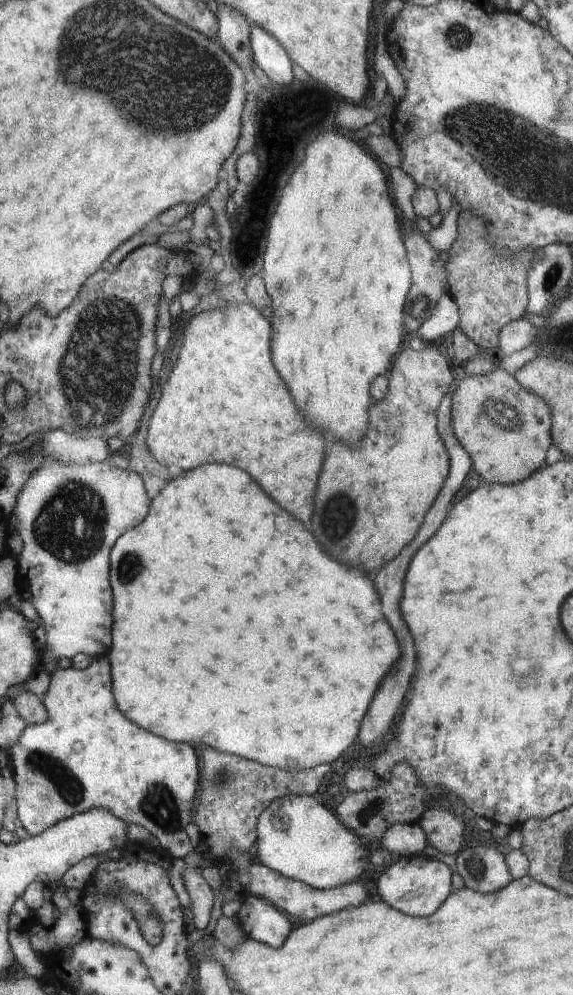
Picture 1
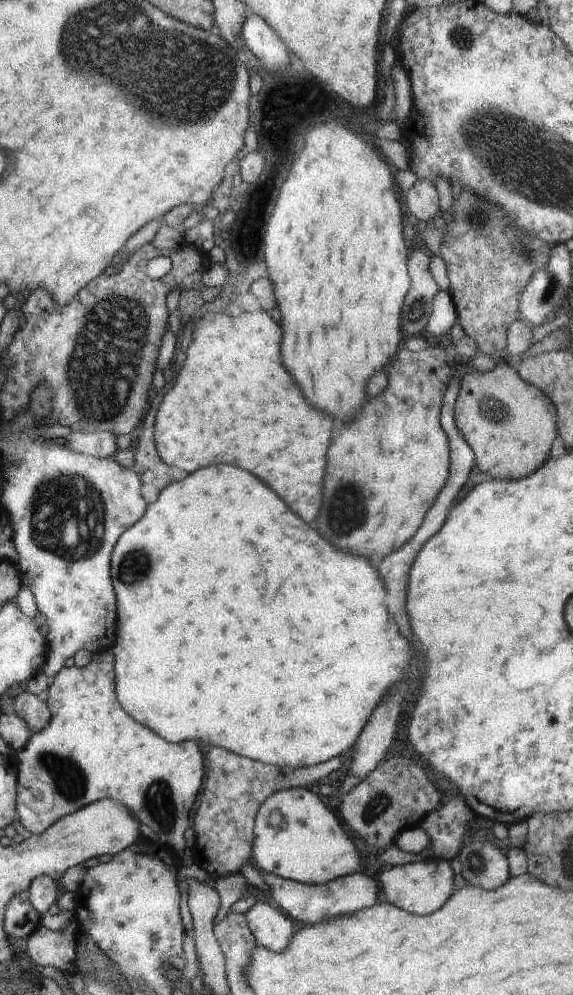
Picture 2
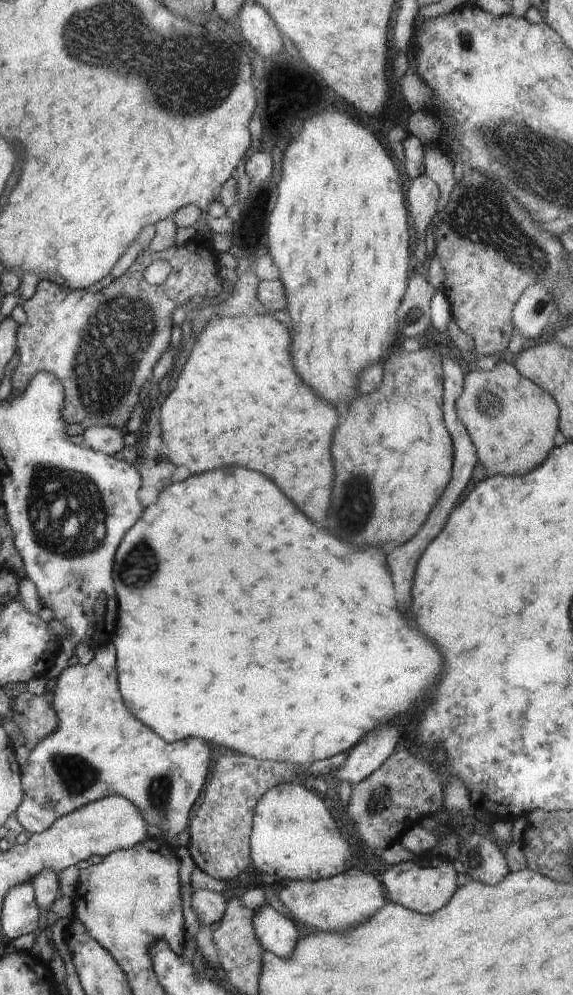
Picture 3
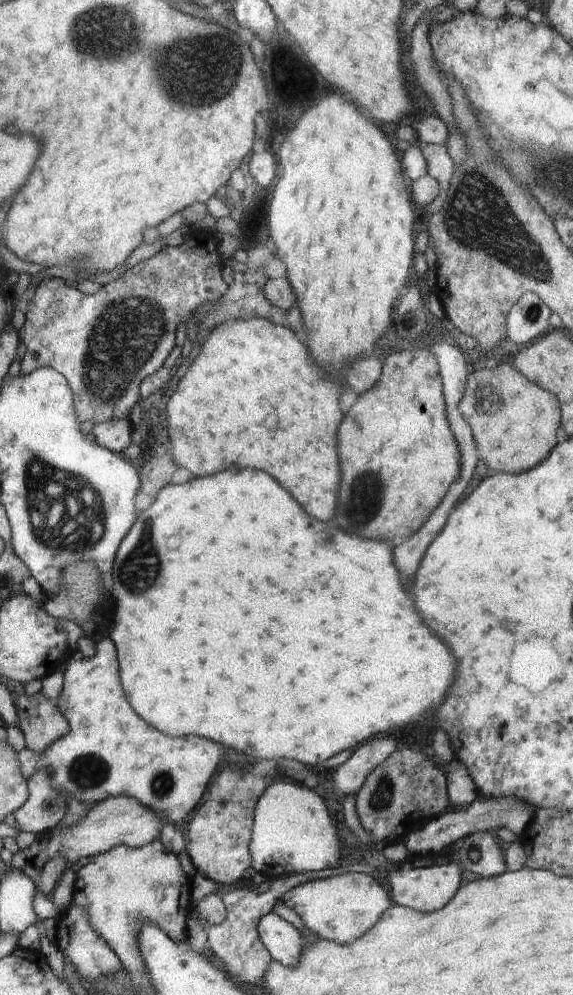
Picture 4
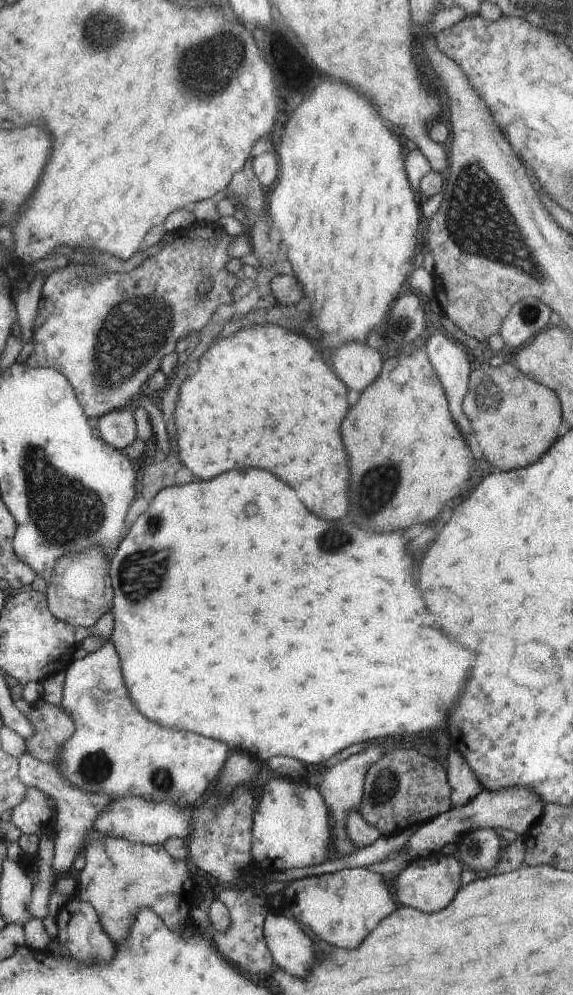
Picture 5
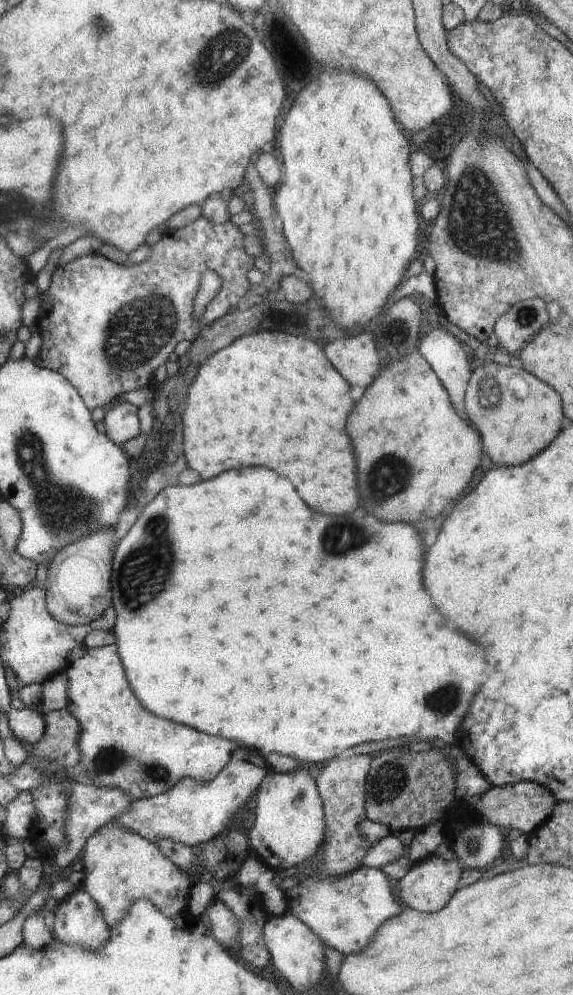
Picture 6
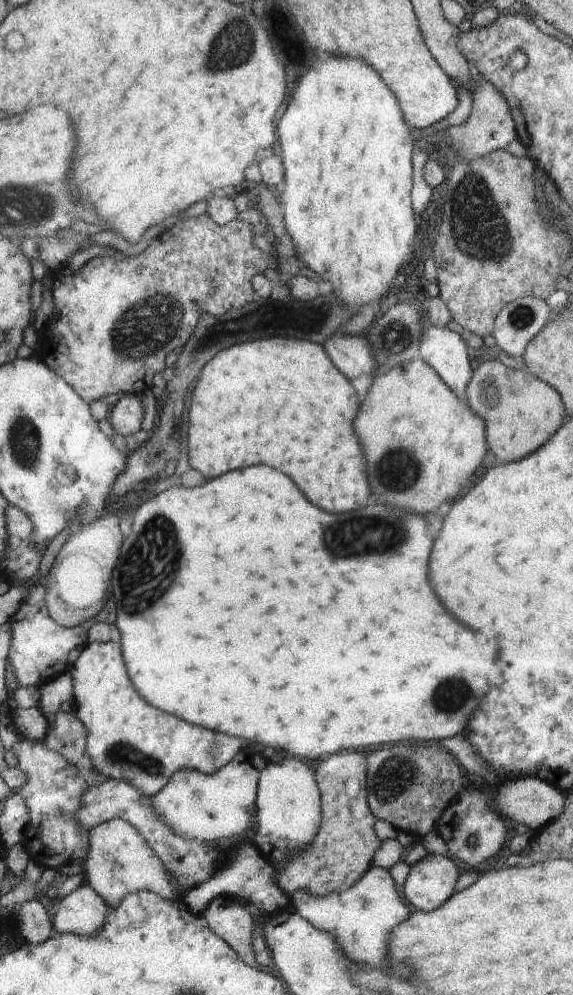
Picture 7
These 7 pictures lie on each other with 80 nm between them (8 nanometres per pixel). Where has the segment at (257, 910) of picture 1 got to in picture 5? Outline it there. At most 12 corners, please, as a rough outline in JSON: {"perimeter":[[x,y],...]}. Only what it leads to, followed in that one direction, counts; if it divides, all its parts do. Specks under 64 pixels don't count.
{"perimeter":[[269,912],[263,937],[280,969],[308,976],[316,954],[297,922]]}

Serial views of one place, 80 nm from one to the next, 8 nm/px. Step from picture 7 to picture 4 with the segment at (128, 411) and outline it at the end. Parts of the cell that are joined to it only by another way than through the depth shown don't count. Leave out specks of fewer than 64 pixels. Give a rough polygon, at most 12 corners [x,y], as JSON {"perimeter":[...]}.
{"perimeter":[[124,419],[96,423],[93,441],[122,454],[133,428]]}

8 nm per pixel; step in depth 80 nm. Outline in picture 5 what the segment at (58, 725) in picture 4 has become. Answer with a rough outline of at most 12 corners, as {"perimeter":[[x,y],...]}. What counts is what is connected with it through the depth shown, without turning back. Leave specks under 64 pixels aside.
{"perimeter":[[43,697],[15,705],[33,727],[36,760],[57,764],[72,719]]}

